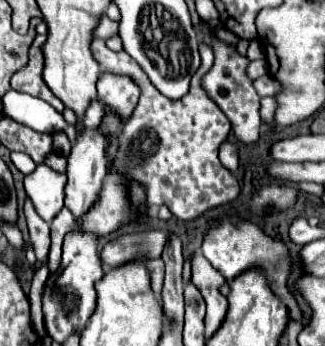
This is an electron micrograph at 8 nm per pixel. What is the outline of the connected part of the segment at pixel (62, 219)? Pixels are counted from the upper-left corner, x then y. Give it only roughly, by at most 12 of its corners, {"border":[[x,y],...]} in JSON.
{"border":[[69,208],[51,222],[49,278],[57,272],[63,238],[77,230],[79,222]]}

